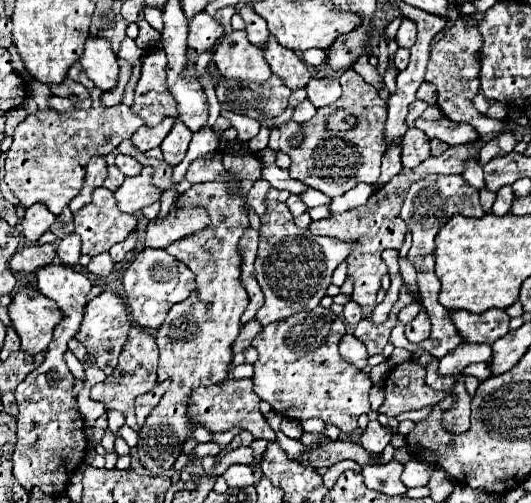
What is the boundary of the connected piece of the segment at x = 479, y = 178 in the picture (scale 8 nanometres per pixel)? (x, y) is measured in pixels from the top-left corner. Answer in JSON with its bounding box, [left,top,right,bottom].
[464,160,484,188]

